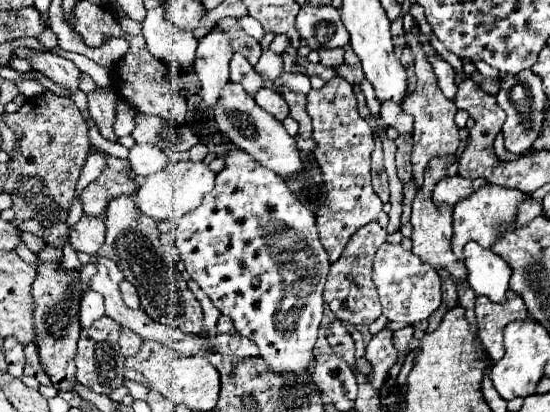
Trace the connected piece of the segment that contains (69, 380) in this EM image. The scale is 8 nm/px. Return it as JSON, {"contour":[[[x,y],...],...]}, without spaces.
{"contour":[[[43,263],[39,265],[39,275],[33,283],[33,323],[35,323],[35,337],[37,337],[37,349],[39,349],[39,361],[47,377],[51,379],[53,387],[59,391],[73,391],[77,379],[75,379],[75,349],[79,339],[79,299],[83,295],[83,289],[79,285],[79,279],[73,271],[57,271],[57,263]]]}

